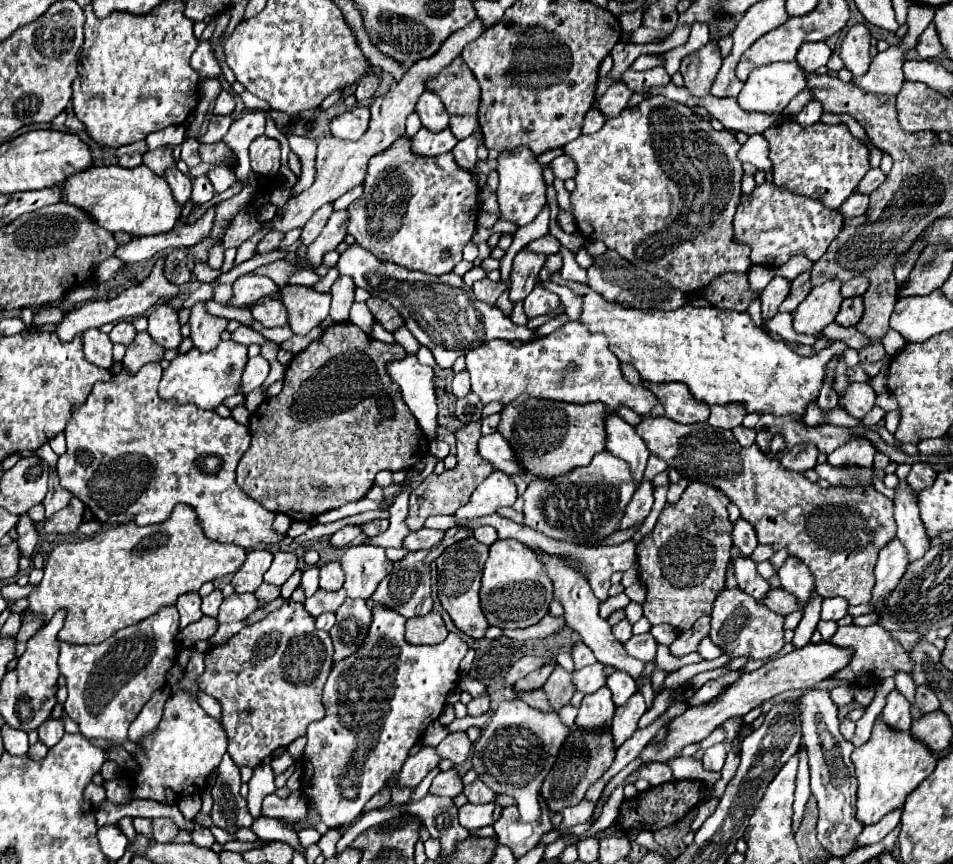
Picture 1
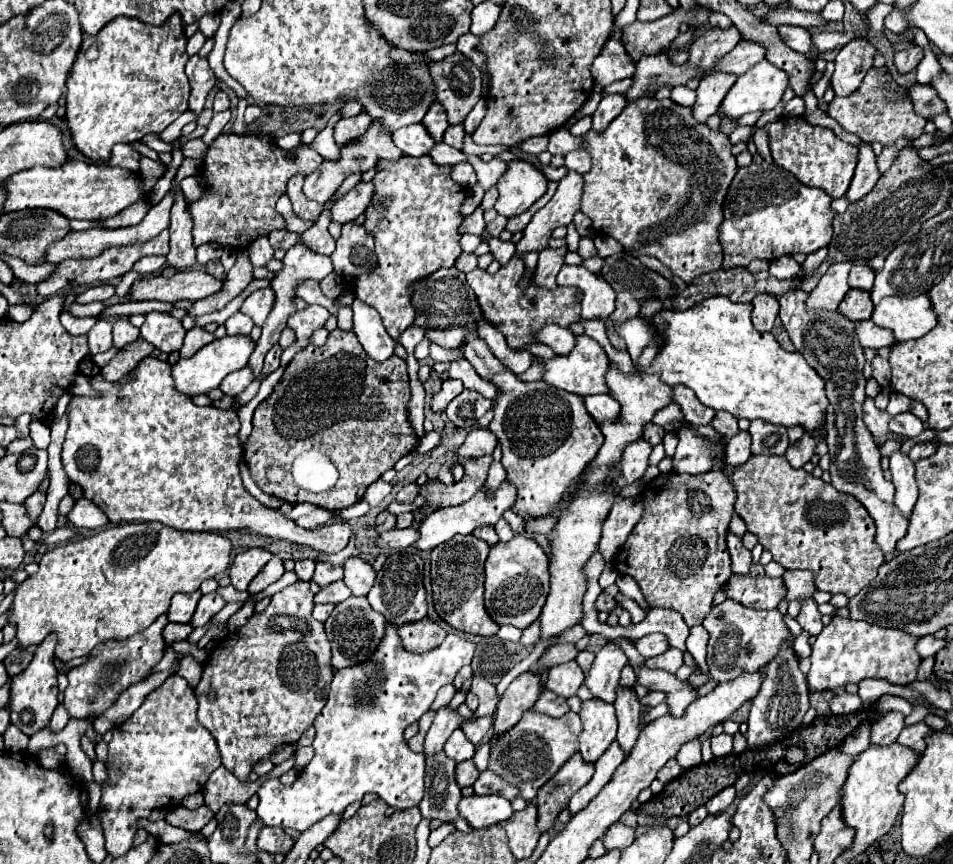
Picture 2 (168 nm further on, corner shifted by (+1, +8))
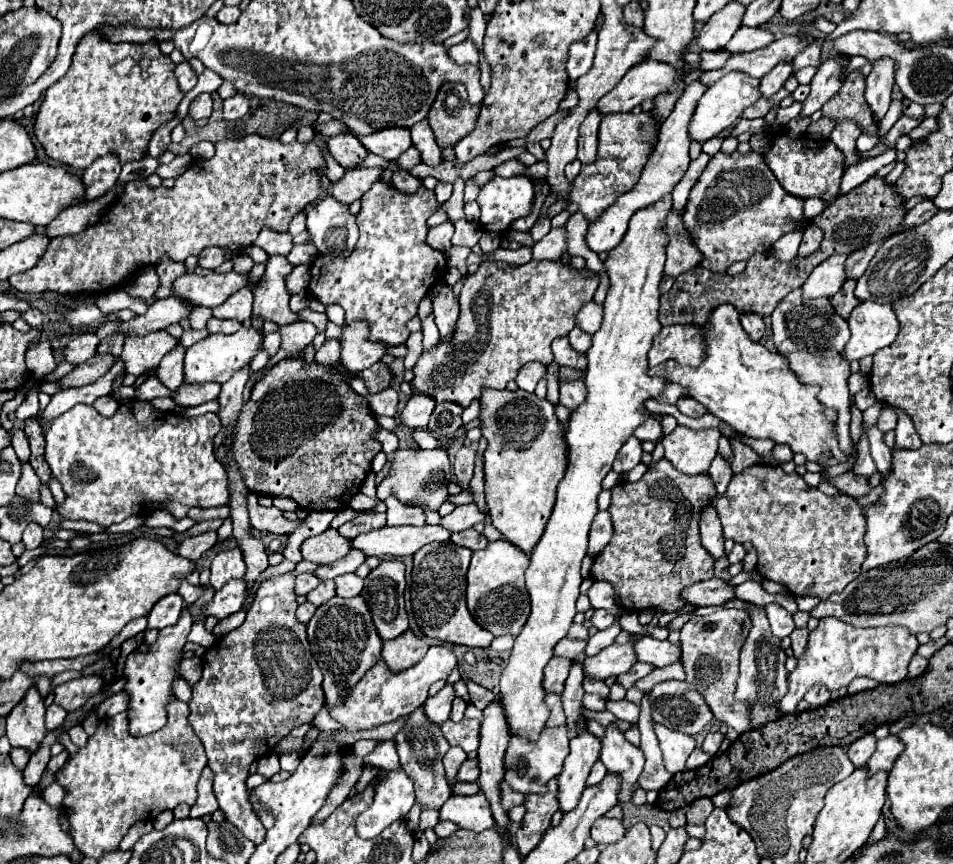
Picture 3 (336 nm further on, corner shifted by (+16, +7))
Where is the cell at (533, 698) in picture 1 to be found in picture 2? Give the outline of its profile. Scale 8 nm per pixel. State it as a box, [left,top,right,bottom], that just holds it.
[533,690,569,718]

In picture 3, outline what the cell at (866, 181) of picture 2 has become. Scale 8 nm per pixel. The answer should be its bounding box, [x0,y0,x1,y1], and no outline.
[830,121,862,167]

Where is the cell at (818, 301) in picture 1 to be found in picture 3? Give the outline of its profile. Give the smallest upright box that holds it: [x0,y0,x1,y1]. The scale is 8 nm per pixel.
[802,255,846,297]

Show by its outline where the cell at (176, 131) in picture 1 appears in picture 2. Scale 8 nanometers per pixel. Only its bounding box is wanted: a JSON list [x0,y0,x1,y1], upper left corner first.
[141,132,171,152]

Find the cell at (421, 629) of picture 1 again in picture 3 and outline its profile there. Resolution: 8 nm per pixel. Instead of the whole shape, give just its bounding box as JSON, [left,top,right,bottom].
[382,631,428,671]

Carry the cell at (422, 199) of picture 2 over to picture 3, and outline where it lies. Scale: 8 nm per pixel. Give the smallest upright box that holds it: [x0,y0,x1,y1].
[308,181,446,345]

